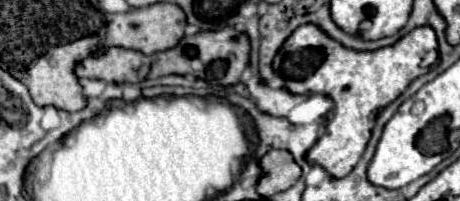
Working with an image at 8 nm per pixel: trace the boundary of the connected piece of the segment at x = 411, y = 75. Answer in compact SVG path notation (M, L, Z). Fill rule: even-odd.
M300 25L284 41L282 47L284 47L284 57L282 57L282 65L280 65L280 77L284 79L284 87L294 95L316 93L316 95L330 97L334 101L334 111L332 111L332 119L326 125L326 133L306 153L306 159L308 159L308 163L320 165L332 177L340 179L340 177L346 177L350 173L350 169L360 161L360 157L366 149L366 143L370 139L370 131L374 127L376 115L390 101L394 101L416 77L426 73L420 67L420 61L422 61L424 53L428 49L438 47L438 43L436 43L436 35L430 27L418 27L418 29L410 31L408 35L404 35L400 41L396 41L390 47L382 47L382 49L366 51L366 53L354 53L354 49L342 49L342 45L338 45L336 41L330 41L330 37L326 37L320 29L314 29L314 25Z

